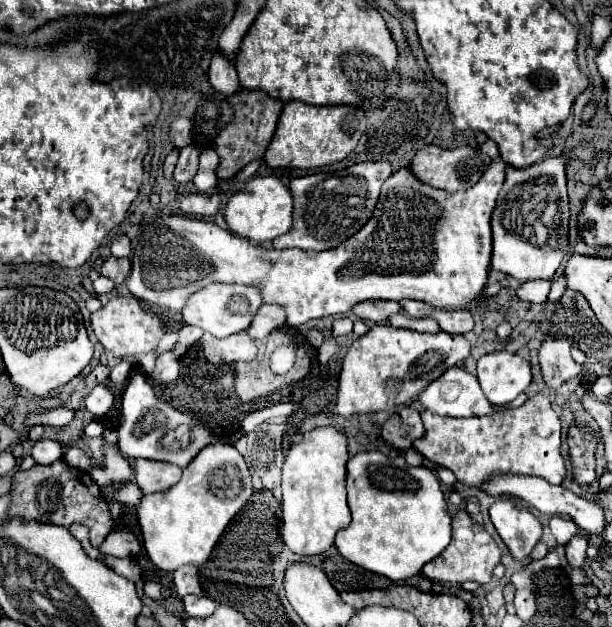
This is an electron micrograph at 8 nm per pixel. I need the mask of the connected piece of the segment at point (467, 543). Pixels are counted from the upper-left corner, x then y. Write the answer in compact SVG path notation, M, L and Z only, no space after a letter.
M459 510L453 516L453 540L447 546L447 550L443 550L443 554L431 562L427 562L427 566L423 566L423 576L431 578L431 580L439 580L439 582L453 582L453 584L463 584L467 580L479 582L479 584L489 584L493 578L493 570L495 566L501 562L501 550L495 544L495 540L489 536L489 532L479 526L465 510Z

